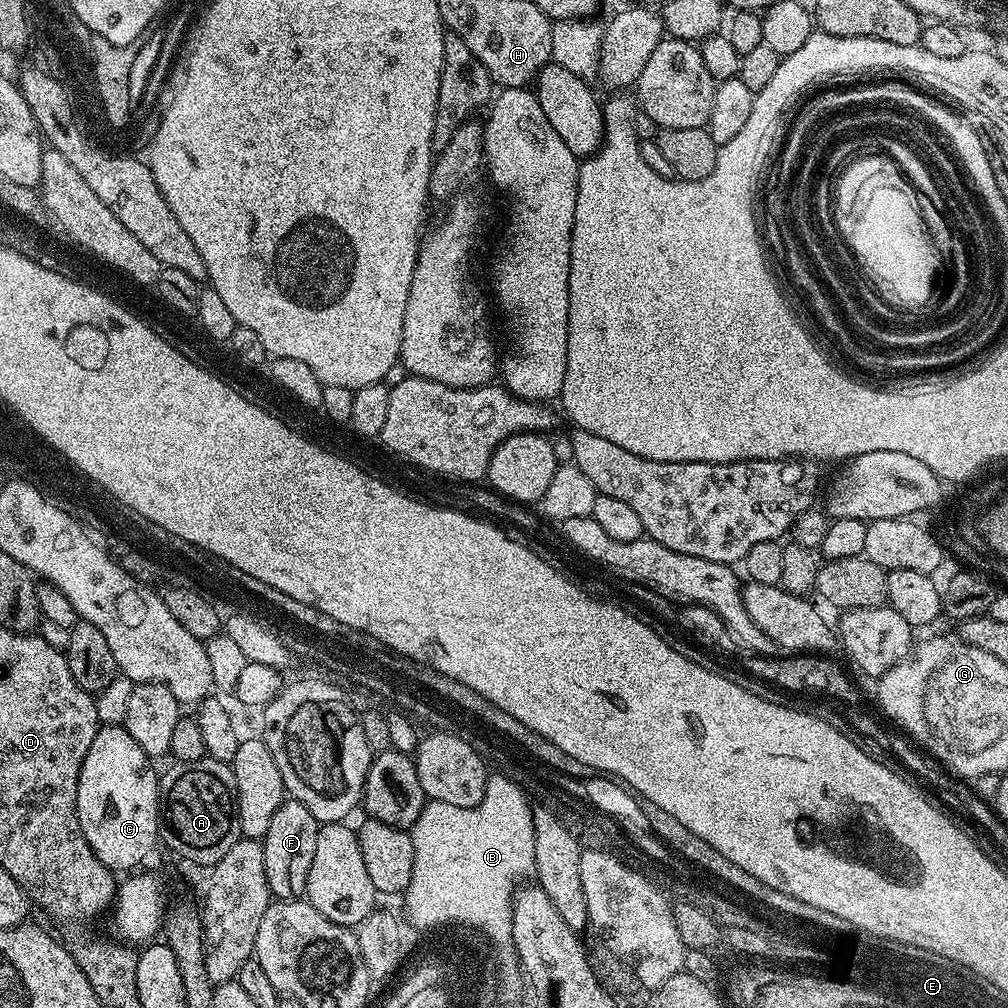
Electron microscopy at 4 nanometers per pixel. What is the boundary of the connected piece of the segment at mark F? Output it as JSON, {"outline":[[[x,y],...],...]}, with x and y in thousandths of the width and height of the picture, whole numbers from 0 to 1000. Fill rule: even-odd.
{"outline":[[[283,793],[282,798],[272,804],[272,812],[268,812],[268,823],[264,823],[260,836],[264,851],[264,875],[274,893],[292,893],[303,888],[317,819],[312,808],[308,808],[308,804],[304,804],[304,800],[295,794]]]}

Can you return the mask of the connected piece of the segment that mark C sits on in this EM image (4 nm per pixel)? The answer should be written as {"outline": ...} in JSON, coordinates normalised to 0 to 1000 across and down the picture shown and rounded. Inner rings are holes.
{"outline":[[[104,718],[98,722],[93,728],[93,736],[89,736],[89,744],[85,744],[77,772],[75,807],[81,827],[85,835],[89,835],[89,843],[93,843],[97,855],[101,855],[101,859],[105,859],[112,867],[127,867],[138,862],[142,858],[139,856],[150,847],[155,833],[157,837],[161,825],[159,775],[151,758],[152,751],[144,748],[141,740],[137,740],[137,736],[133,736],[133,732],[129,732],[127,725],[118,718]]]}

